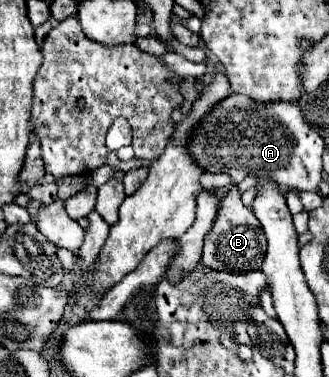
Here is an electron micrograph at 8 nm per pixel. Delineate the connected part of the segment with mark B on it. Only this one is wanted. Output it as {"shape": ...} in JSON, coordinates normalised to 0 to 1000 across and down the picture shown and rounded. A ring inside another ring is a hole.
{"shape":[[[708,491],[690,517],[672,528],[672,549],[653,581],[653,597],[641,618],[623,629],[623,655],[617,655],[617,698],[623,708],[647,719],[696,719],[696,724],[757,724],[757,719],[787,719],[799,703],[812,639],[793,607],[793,592],[769,570],[763,554],[751,554],[733,538],[733,512]]]}

